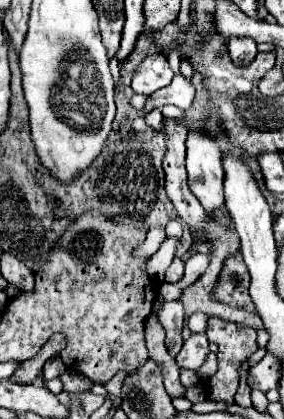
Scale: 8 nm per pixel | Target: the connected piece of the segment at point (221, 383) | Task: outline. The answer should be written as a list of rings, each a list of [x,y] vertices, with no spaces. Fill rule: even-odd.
[[[209,319],[205,335],[207,335],[209,343],[219,345],[219,351],[217,351],[217,371],[207,379],[207,383],[203,383],[203,387],[205,387],[203,391],[213,401],[233,403],[233,397],[235,397],[237,387],[239,387],[239,369],[249,359],[249,355],[257,351],[257,333],[245,325],[227,323],[221,319]]]

